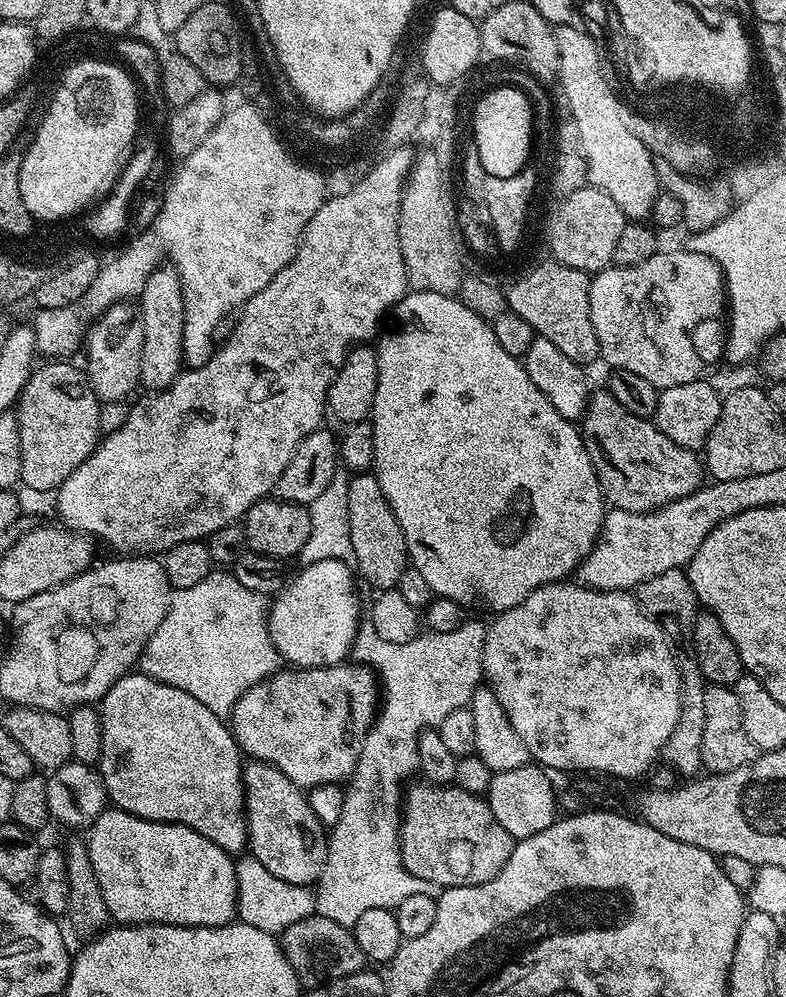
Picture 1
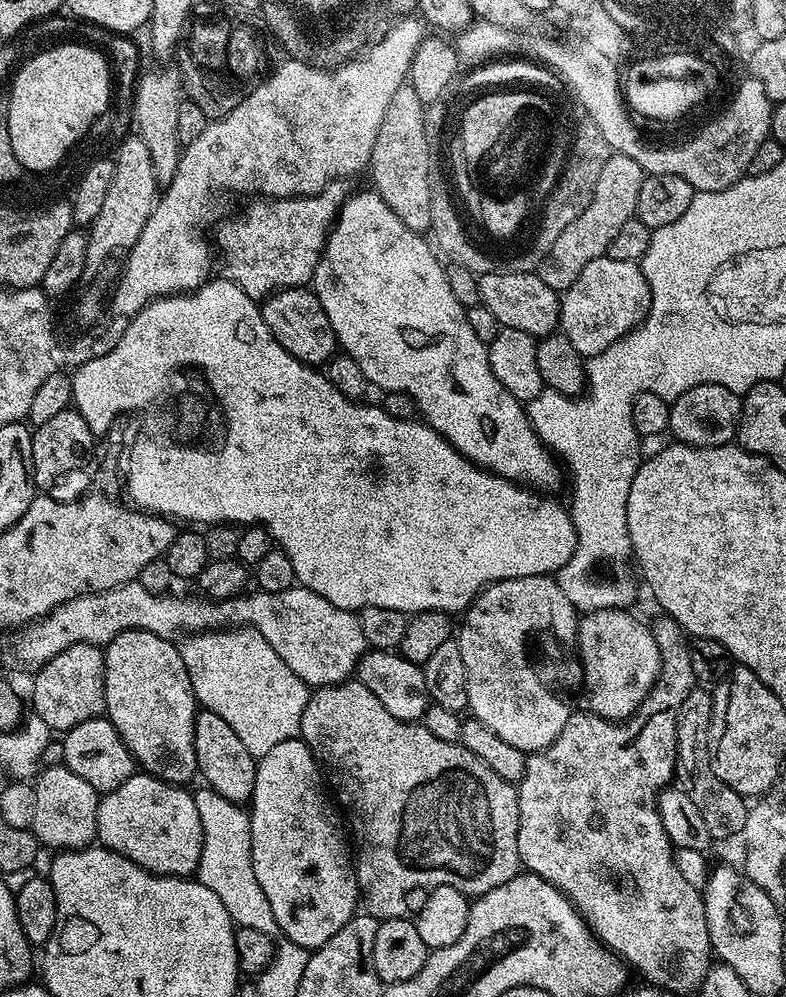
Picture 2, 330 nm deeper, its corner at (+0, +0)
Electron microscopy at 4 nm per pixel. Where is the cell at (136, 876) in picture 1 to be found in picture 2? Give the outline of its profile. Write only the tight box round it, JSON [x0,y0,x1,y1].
[96,776,202,877]

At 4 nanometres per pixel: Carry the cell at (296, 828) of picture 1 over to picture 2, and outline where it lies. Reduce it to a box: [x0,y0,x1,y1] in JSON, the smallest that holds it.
[194,711,257,806]

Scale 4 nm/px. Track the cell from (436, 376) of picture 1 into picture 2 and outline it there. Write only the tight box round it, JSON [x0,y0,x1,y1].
[310,190,562,490]

